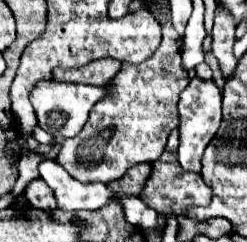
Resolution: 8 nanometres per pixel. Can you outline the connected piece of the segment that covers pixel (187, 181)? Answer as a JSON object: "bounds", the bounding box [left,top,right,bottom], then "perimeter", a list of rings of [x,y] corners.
{"bounds":[141,153,211,225],"perimeter":[[[163,153],[157,161],[151,163],[151,175],[141,191],[141,201],[155,209],[157,213],[169,217],[171,213],[175,213],[179,225],[181,223],[191,223],[191,219],[187,217],[187,211],[191,207],[207,207],[211,203],[211,189],[203,183],[201,179],[201,173],[193,173],[193,171],[185,171],[179,161],[177,161],[177,155],[175,153]]]}

